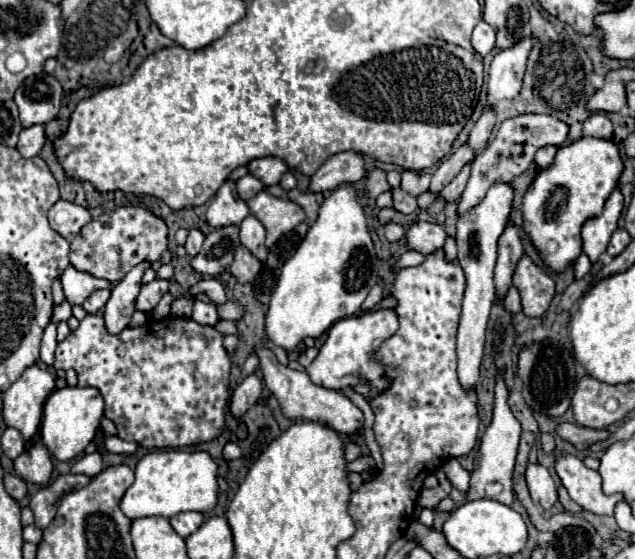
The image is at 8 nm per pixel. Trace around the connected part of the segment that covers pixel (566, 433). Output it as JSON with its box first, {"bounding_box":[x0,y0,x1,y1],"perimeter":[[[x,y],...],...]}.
{"bounding_box":[556,422,610,450],"perimeter":[[[564,422],[564,424],[558,424],[556,426],[556,434],[574,444],[576,450],[584,450],[584,446],[590,446],[594,442],[600,442],[600,440],[606,440],[610,436],[608,430],[592,430],[592,428],[584,428],[584,426],[578,426],[578,424],[572,424],[572,422]]]}

